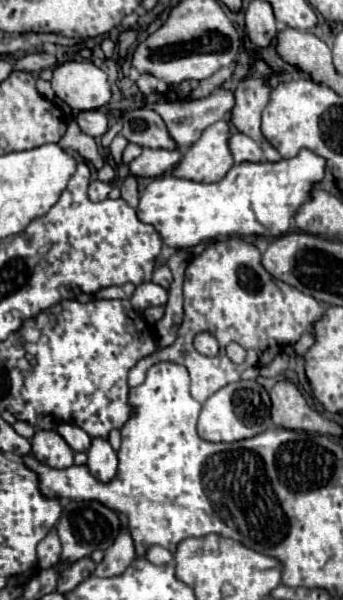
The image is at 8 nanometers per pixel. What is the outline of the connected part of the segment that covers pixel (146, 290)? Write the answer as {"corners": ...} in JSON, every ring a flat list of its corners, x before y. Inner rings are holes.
{"corners":[[153,282,139,284,133,298,131,298,131,304,137,312,147,310,149,306,163,306,165,302,167,302,167,290,161,288,159,284,153,284]]}

